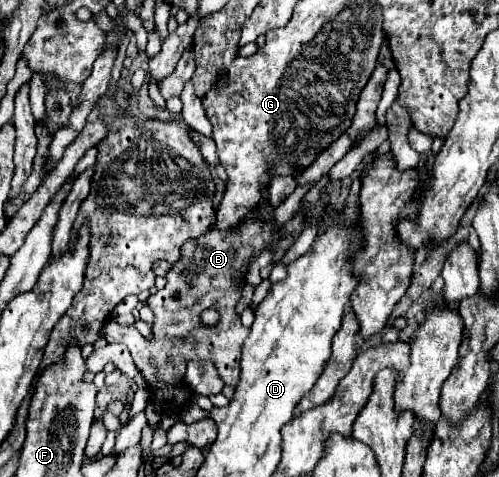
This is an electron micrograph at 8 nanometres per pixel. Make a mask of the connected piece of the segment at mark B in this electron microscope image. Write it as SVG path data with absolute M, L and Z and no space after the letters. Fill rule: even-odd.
M256 211L254 219L246 219L242 225L236 227L236 231L232 233L220 233L220 231L206 231L200 239L196 241L186 241L182 245L182 257L176 265L172 265L170 273L166 275L168 283L164 289L160 289L158 293L150 295L148 299L148 307L152 309L154 313L154 327L152 327L152 337L154 341L148 341L140 335L140 331L136 331L134 325L130 327L124 327L124 325L118 325L114 319L108 321L106 325L106 341L120 341L124 343L132 357L134 357L134 363L136 367L142 371L142 375L146 377L148 381L148 389L150 389L150 401L160 409L160 411L174 411L174 409L186 409L190 399L192 399L192 391L188 389L188 385L184 383L184 371L186 371L186 363L188 361L212 361L214 365L218 365L220 369L220 377L224 383L228 385L236 385L238 383L238 377L240 377L240 369L238 369L238 361L240 361L240 353L242 353L242 343L244 339L248 337L248 329L240 323L234 307L236 303L240 301L240 291L242 287L238 285L240 281L240 267L244 261L252 263L258 253L268 245L272 243L272 247L276 247L276 241L278 241L278 235L280 235L280 227L274 225L274 221L268 221L264 223L260 219L260 213ZM196 263L196 269L190 269L190 265ZM208 307L214 307L216 311L220 311L220 323L216 327L202 327L200 325L200 313Z

